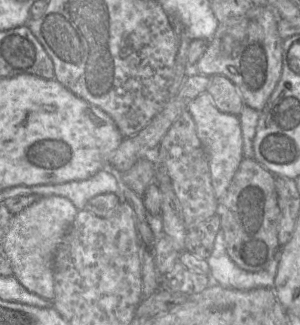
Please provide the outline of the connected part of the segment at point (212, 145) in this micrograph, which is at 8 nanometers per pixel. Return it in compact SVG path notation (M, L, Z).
M205 91L195 97L187 110L192 115L197 135L207 154L214 194L219 200L227 191L243 156L243 138L239 116L221 112L213 103L211 95Z

